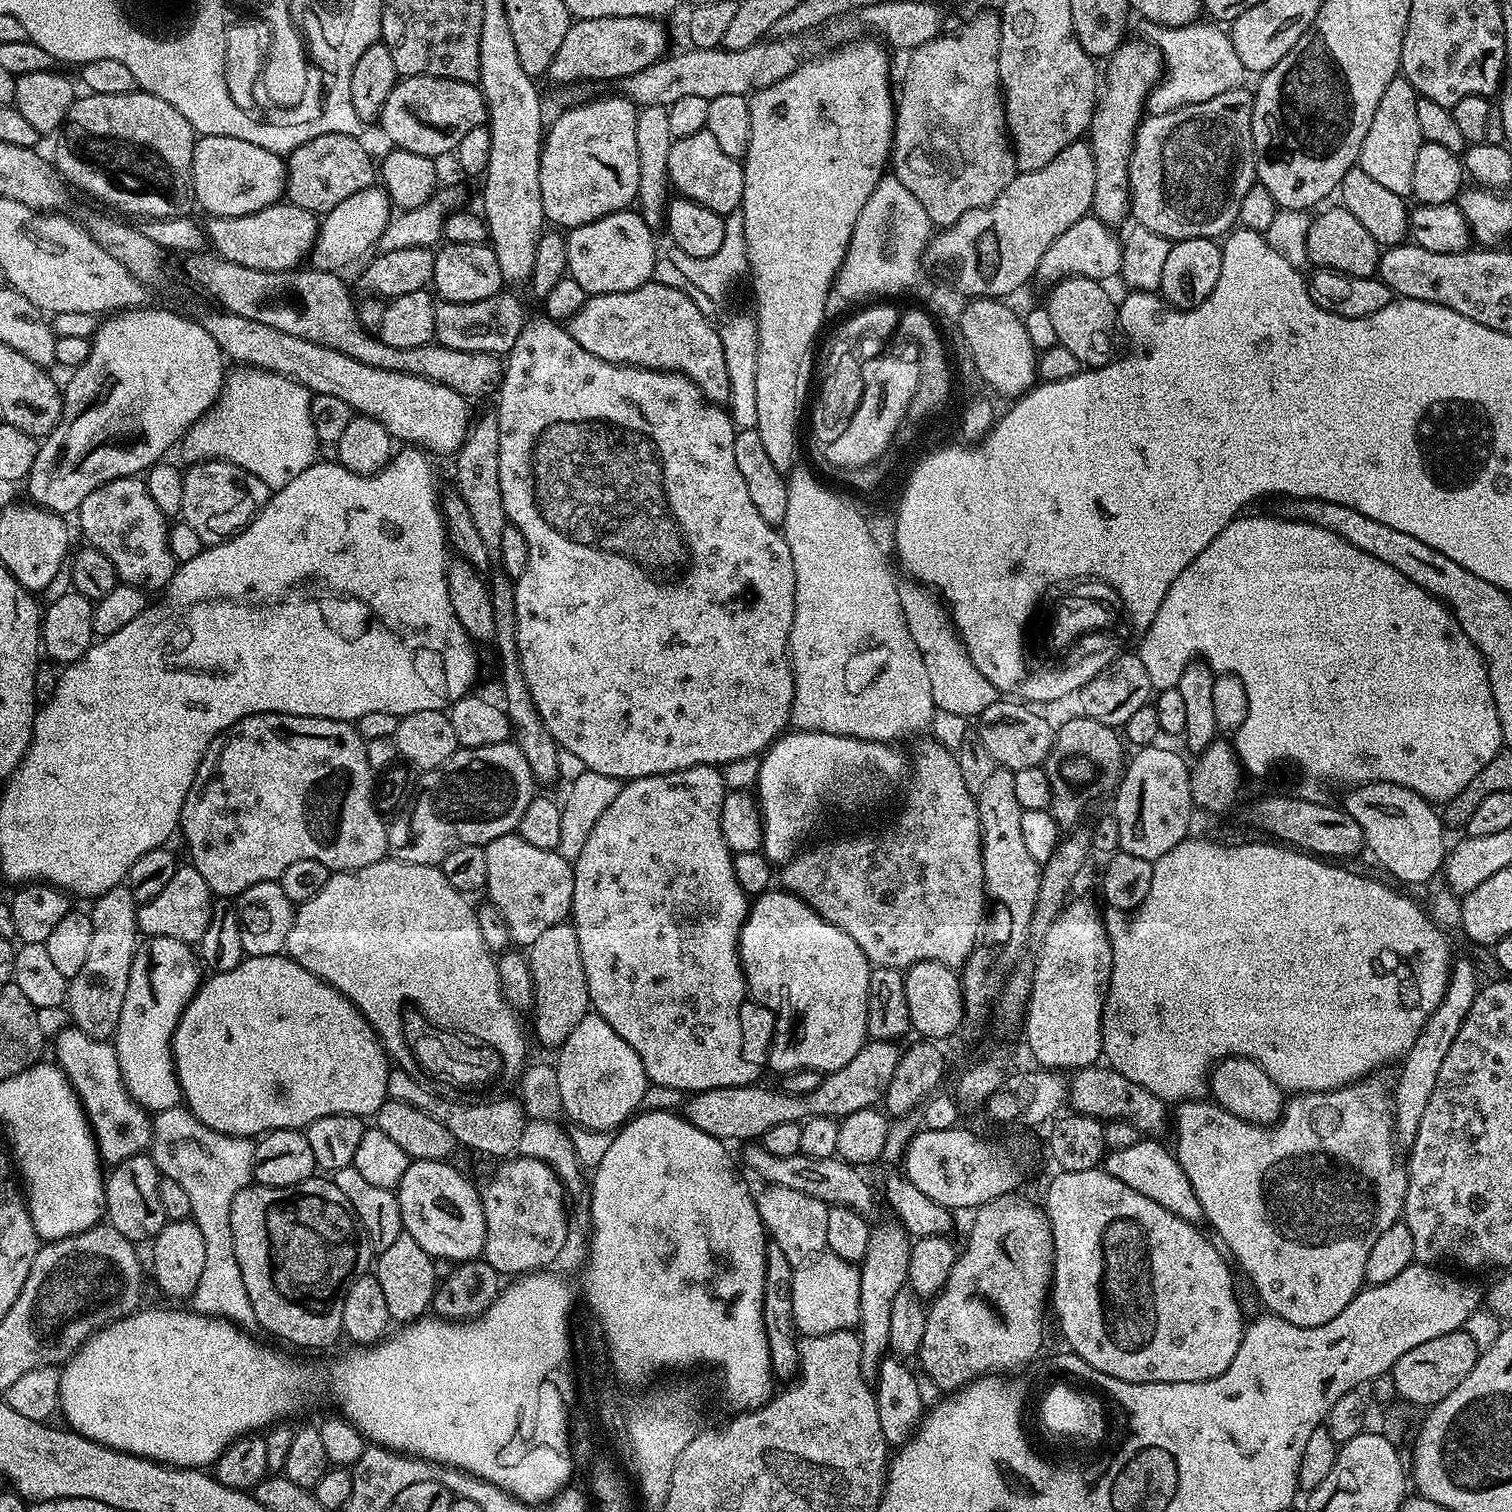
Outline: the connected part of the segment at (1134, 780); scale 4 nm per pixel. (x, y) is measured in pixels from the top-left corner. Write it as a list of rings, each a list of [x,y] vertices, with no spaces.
[[[1149,746],[1133,751],[1114,792],[1120,848],[1153,862],[1162,854],[1174,850],[1174,846],[1189,835],[1188,827],[1192,824],[1194,813],[1189,761],[1184,761],[1172,748],[1160,747]]]

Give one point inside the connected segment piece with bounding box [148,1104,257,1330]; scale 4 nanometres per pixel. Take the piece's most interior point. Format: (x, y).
(211, 1167)

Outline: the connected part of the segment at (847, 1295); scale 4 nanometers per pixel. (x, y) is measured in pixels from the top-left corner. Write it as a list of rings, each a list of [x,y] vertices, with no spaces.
[[[821,1254],[792,1273],[792,1309],[797,1333],[821,1336],[838,1330],[852,1330],[859,1322],[860,1271],[851,1260]]]

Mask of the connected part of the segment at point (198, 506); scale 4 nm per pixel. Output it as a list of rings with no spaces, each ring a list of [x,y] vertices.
[[[202,460],[184,472],[180,516],[189,524],[206,546],[229,540],[244,531],[268,502],[272,490],[254,474],[234,466],[228,460]]]

